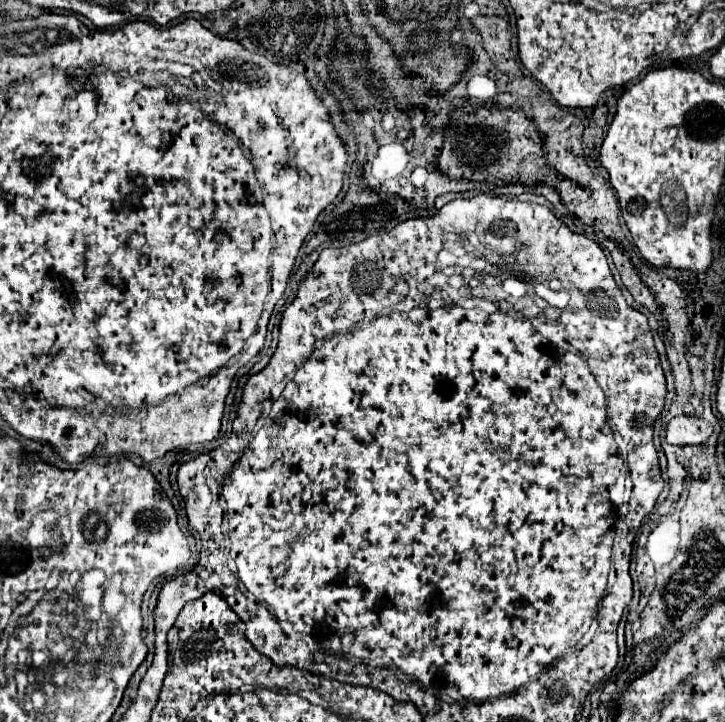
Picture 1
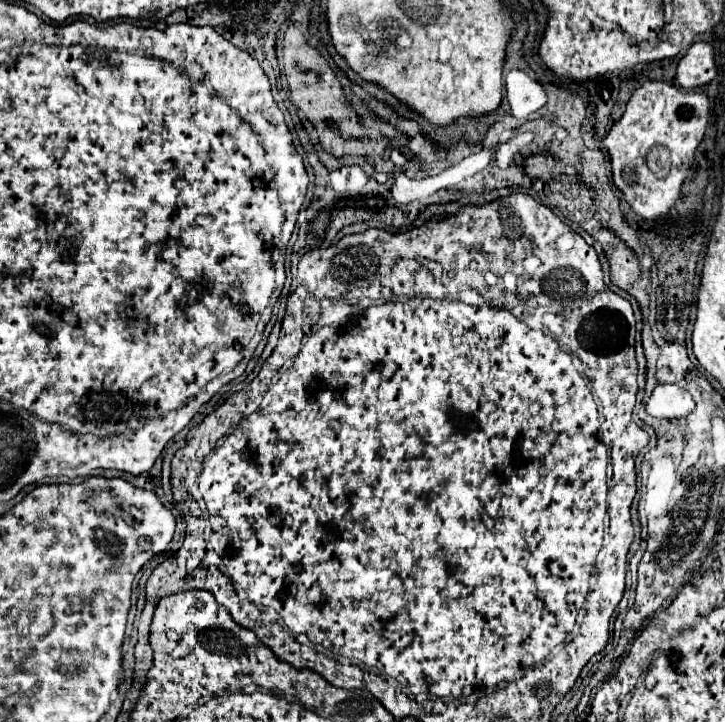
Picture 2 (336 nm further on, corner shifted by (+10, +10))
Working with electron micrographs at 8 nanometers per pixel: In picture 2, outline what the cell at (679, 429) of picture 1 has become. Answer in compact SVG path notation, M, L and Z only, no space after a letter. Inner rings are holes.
M666 383L654 389L652 397L646 403L646 413L658 419L676 419L692 413L694 405L696 403L686 389Z

